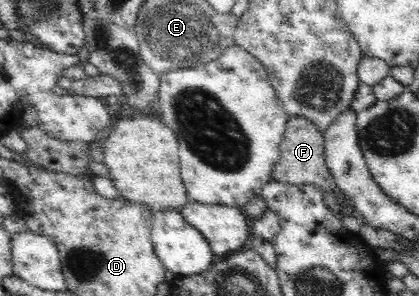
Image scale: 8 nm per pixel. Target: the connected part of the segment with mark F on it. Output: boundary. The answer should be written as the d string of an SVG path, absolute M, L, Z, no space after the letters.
M289 116L280 143L280 157L271 172L271 180L293 185L315 184L326 191L334 191L334 180L330 176L324 157L324 139L321 132L305 117Z

